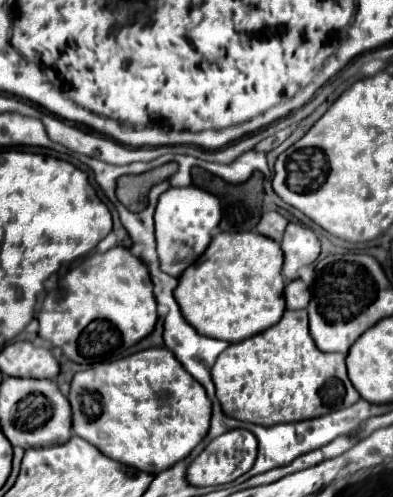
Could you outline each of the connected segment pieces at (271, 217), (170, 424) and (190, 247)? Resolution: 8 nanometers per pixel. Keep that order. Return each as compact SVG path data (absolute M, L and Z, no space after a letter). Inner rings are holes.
M264 212L260 222L258 222L258 232L268 236L268 238L272 238L272 240L276 240L276 242L280 242L286 224L288 224L288 220L282 214L278 214L278 212Z
M148 348L128 358L93 364L90 370L78 372L74 376L68 400L72 404L72 430L80 438L94 444L112 460L138 468L142 472L158 474L184 460L202 442L210 428L212 404L206 396L206 390L182 368L182 364L166 348ZM162 390L168 392L166 400L156 398L156 394Z
M194 184L184 188L170 186L164 194L160 194L154 214L154 226L156 226L156 252L160 258L162 272L178 278L188 268L188 264L192 264L206 250L206 246L212 240L212 230L218 226L220 218L222 218L220 200Z

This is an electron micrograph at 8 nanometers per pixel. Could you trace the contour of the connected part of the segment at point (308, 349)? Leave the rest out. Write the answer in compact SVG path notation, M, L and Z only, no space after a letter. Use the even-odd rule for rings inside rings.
M286 310L278 324L230 344L218 356L212 368L216 396L228 416L262 426L318 418L340 406L350 406L360 398L348 378L347 354L318 350L308 332L306 310Z

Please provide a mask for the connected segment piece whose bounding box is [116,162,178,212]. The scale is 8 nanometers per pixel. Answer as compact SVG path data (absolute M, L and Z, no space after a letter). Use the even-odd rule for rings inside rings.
M168 162L168 164L162 164L158 168L148 170L144 174L120 176L118 186L116 186L116 196L130 212L140 212L142 208L148 206L150 186L154 186L162 180L168 180L168 176L172 176L176 170L178 170L178 164Z

